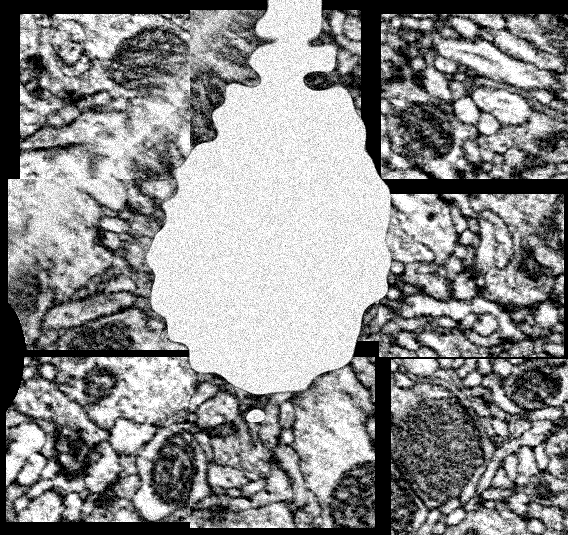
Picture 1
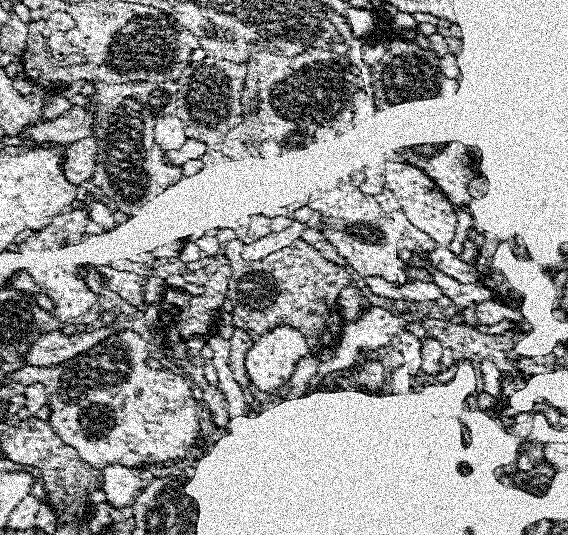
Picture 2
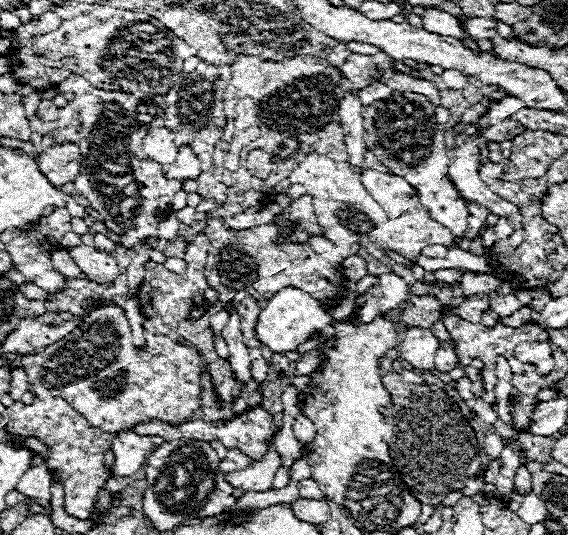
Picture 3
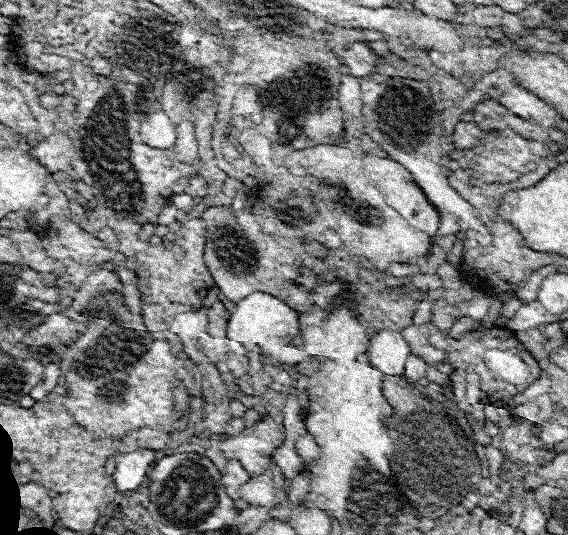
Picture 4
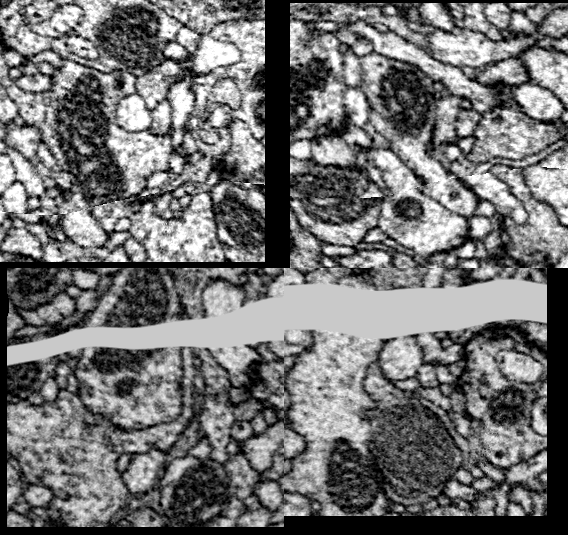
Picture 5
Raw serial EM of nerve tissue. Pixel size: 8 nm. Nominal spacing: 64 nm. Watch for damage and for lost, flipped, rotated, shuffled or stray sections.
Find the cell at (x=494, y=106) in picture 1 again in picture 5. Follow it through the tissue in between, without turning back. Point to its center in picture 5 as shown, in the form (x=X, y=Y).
(x=539, y=103)

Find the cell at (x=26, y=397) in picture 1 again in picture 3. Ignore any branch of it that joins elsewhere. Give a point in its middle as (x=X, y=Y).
(x=76, y=449)

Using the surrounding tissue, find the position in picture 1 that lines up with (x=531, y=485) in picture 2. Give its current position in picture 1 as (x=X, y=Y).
(x=548, y=489)

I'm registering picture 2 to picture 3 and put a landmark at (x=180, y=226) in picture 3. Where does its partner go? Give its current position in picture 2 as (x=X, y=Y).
(x=203, y=252)

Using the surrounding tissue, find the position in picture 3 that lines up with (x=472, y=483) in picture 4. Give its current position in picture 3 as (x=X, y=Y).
(x=471, y=469)

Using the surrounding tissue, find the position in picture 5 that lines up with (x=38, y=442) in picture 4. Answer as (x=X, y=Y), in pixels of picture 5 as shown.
(x=47, y=442)

